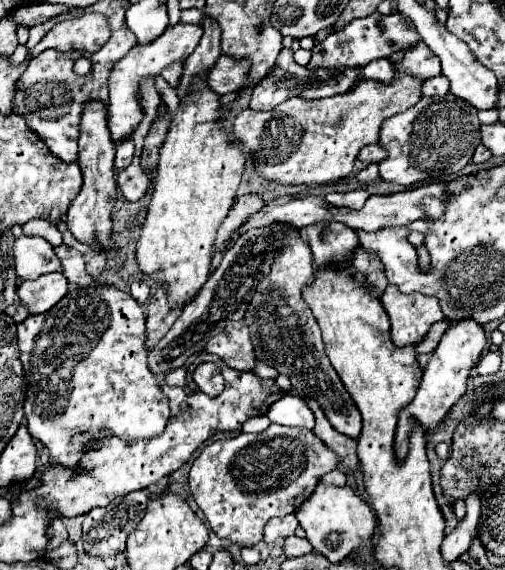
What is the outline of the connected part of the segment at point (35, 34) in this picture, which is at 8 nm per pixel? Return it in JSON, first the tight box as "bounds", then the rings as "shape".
{"bounds":[26,17,56,50],"shape":[[[56,17],[48,19],[48,21],[36,25],[29,30],[29,38],[26,43],[26,47],[31,50],[39,41],[50,31],[50,29],[56,24]]]}

